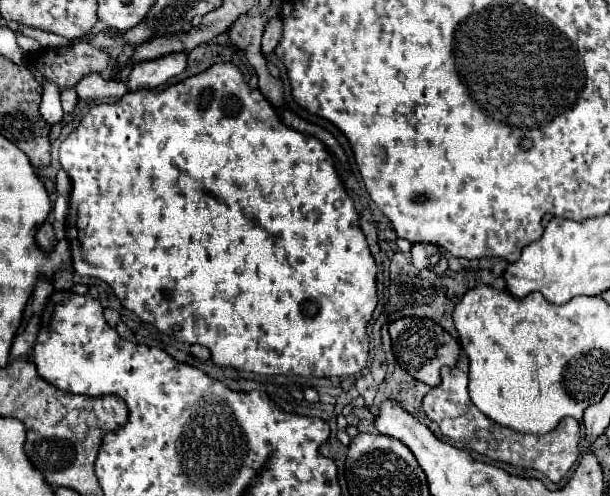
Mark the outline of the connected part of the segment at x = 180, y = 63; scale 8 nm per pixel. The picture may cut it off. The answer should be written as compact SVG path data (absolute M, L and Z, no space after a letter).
M175 52L175 54L165 54L161 58L155 58L155 60L145 60L133 66L127 80L127 88L131 92L141 90L141 88L157 88L169 78L181 74L185 68L187 68L187 52Z

